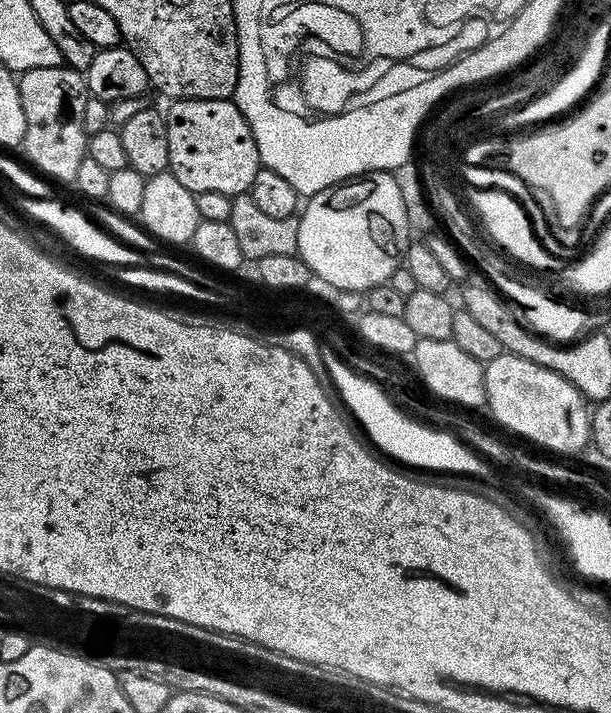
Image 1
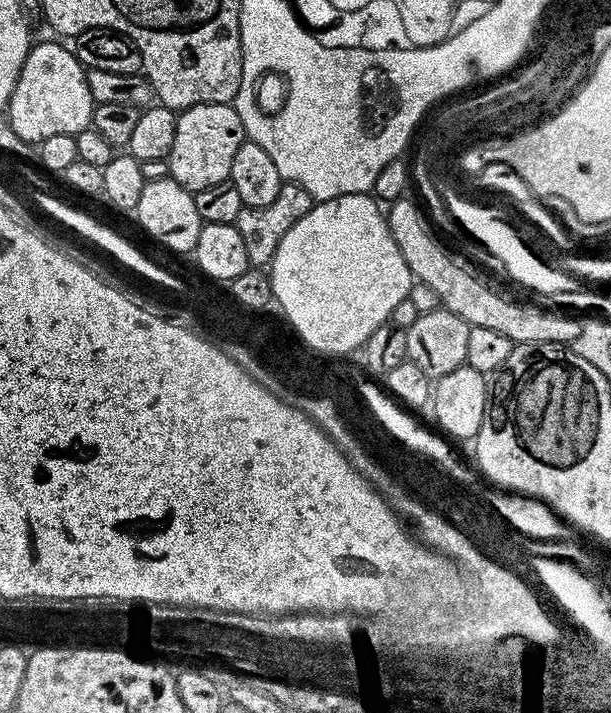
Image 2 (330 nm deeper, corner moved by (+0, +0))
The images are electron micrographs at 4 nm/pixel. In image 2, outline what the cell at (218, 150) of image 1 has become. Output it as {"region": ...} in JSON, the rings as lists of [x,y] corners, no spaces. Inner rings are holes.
{"region":[[[203,104],[186,108],[176,117],[174,147],[168,155],[168,176],[190,193],[198,193],[228,180],[230,165],[246,137],[242,118],[232,104]]]}

